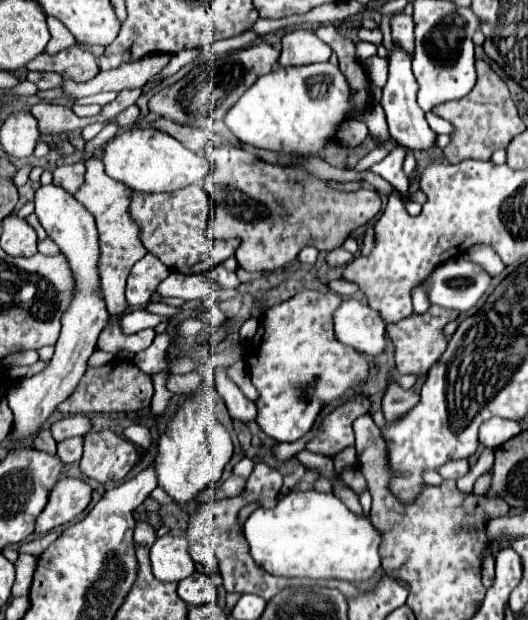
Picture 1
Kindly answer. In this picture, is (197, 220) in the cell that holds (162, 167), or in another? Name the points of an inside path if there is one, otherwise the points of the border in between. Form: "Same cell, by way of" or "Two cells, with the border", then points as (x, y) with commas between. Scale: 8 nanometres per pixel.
Two cells, with the border (134, 192), (138, 191), (141, 193), (155, 194), (178, 191), (179, 189), (184, 189), (185, 187), (189, 187), (189, 185), (194, 184), (202, 185)

